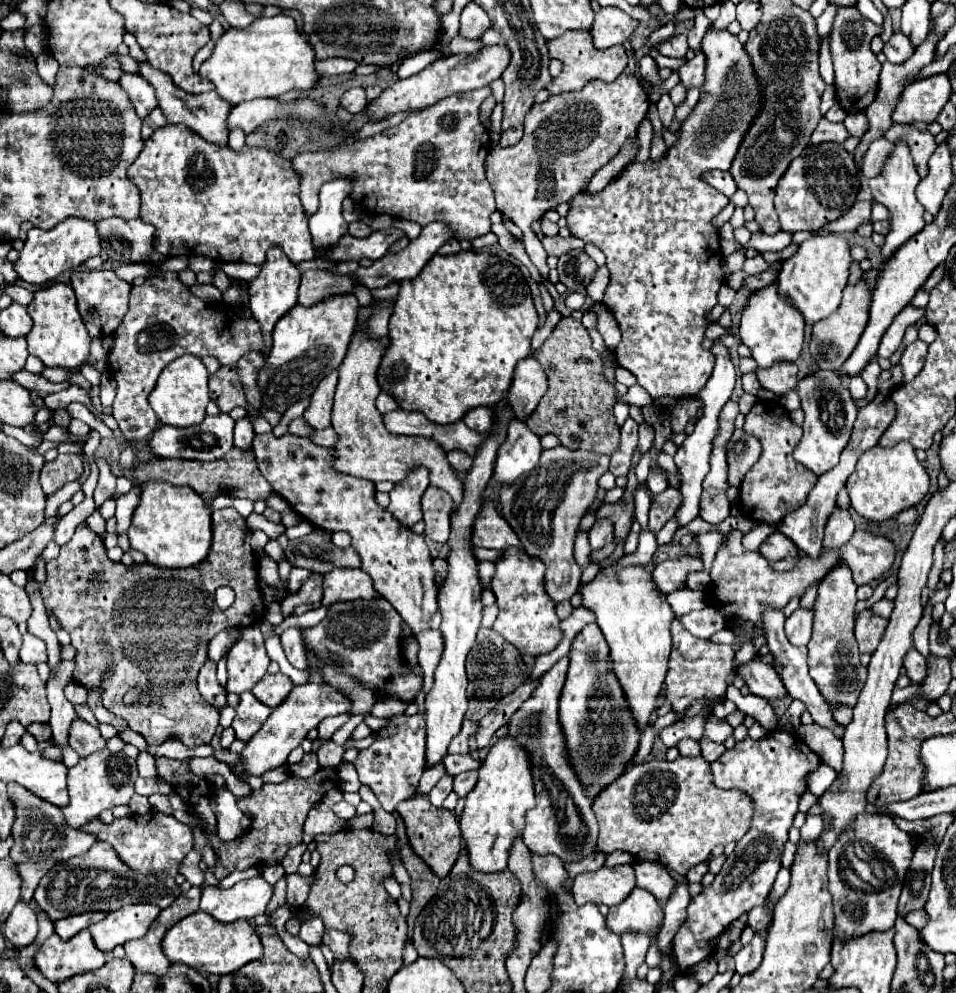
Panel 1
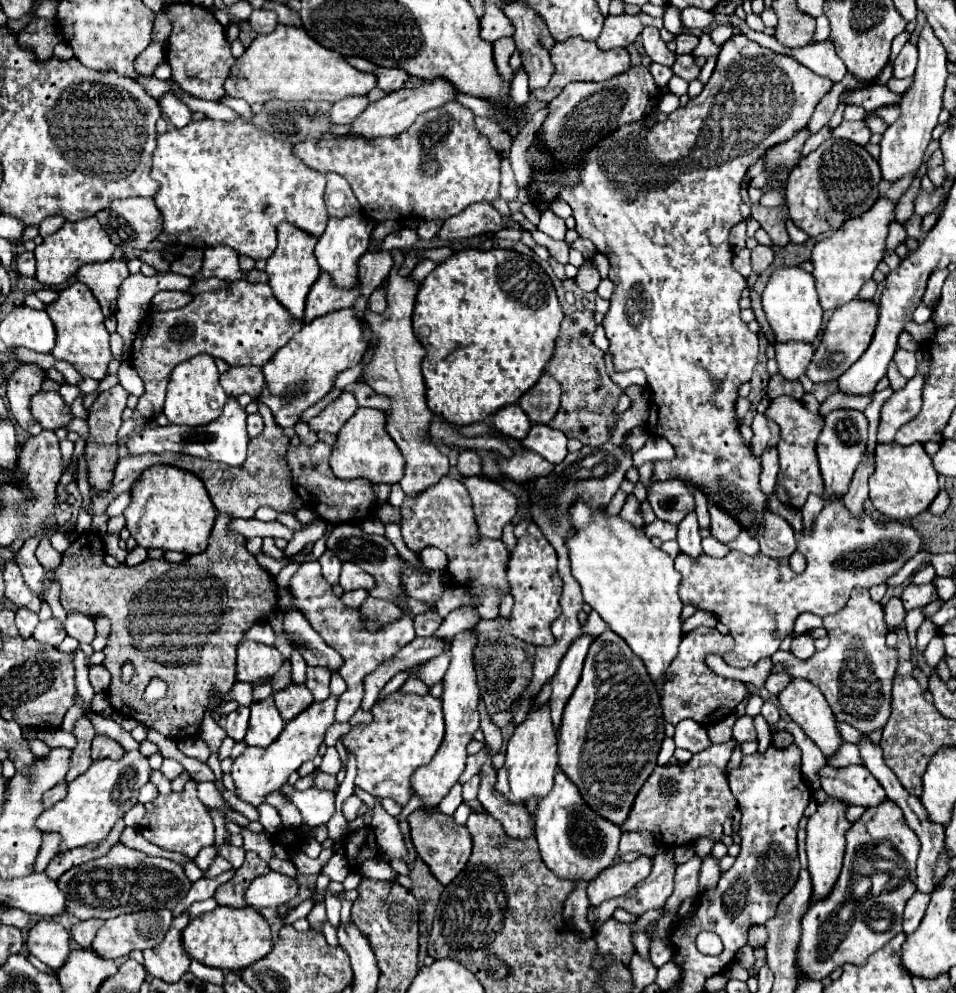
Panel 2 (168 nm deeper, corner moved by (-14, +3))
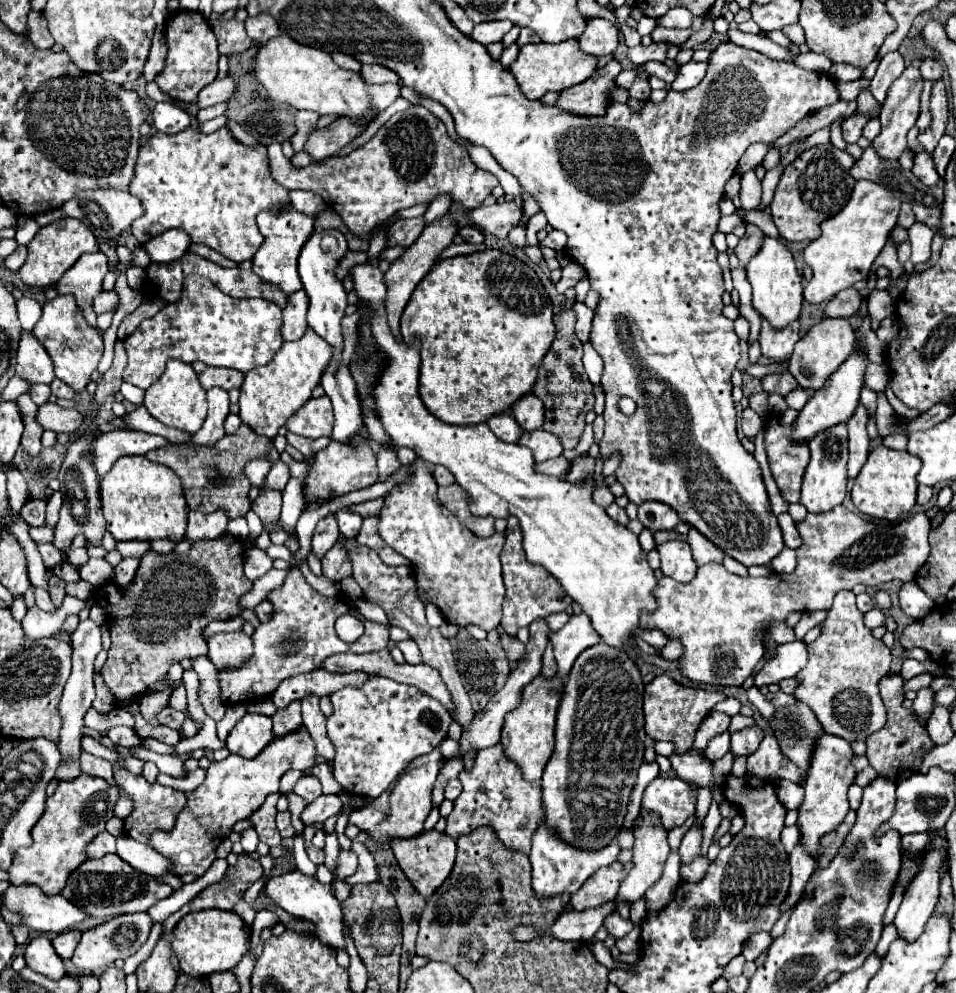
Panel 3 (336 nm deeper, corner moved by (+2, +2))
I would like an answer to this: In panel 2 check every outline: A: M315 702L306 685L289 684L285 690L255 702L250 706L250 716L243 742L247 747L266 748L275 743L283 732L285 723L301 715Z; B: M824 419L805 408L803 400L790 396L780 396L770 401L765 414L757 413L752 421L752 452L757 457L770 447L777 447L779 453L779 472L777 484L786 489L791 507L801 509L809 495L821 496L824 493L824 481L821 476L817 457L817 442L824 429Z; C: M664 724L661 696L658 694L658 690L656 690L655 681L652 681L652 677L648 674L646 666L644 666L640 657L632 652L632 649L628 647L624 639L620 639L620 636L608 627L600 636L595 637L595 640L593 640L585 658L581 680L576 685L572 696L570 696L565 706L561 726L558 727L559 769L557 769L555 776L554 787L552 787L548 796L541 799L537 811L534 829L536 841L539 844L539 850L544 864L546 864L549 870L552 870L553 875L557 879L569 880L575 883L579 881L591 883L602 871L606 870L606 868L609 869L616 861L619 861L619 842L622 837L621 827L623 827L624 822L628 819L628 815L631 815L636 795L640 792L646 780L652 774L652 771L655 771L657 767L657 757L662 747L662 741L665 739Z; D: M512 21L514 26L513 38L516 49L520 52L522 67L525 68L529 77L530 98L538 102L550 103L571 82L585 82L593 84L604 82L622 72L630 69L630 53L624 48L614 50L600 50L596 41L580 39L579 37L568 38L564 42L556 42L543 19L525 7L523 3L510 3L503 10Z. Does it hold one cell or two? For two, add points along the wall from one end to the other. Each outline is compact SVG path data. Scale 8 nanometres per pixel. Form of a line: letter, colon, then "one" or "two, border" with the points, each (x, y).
A: two, border (273, 696), (275, 707), (279, 711), (284, 723)
B: two, border (764, 415), (769, 417), (778, 426), (779, 438), (777, 446)
C: two, border (558, 769), (576, 786), (583, 801), (591, 809), (609, 822), (620, 827)
D: two, border (555, 41), (548, 51), (554, 68), (551, 76), (541, 87), (535, 87), (531, 91)

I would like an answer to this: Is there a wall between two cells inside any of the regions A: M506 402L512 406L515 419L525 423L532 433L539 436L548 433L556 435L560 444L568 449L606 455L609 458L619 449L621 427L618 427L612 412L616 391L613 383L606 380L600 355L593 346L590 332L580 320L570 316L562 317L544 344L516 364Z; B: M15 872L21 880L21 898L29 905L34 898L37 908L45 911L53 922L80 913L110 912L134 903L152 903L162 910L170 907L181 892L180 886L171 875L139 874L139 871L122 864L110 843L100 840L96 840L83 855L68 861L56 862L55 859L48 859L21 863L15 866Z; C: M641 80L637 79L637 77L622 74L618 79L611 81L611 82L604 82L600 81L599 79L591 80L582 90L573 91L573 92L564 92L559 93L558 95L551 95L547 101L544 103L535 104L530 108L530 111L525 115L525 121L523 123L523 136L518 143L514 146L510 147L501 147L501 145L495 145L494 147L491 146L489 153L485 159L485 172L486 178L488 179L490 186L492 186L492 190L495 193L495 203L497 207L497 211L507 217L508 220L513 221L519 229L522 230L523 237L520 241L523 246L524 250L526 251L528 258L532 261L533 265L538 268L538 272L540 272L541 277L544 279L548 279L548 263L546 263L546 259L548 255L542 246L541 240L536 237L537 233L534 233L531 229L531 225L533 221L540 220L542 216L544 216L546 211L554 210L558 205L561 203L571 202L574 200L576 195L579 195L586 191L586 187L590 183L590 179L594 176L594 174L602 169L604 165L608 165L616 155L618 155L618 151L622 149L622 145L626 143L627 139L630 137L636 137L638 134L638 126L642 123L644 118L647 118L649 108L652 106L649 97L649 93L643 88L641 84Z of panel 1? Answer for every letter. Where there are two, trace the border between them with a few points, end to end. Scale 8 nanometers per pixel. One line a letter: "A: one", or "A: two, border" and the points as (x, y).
A: two, border (533, 354), (545, 373), (546, 389), (538, 400), (537, 405), (523, 422)
B: two, border (57, 863), (41, 877), (35, 887), (33, 897)
C: one

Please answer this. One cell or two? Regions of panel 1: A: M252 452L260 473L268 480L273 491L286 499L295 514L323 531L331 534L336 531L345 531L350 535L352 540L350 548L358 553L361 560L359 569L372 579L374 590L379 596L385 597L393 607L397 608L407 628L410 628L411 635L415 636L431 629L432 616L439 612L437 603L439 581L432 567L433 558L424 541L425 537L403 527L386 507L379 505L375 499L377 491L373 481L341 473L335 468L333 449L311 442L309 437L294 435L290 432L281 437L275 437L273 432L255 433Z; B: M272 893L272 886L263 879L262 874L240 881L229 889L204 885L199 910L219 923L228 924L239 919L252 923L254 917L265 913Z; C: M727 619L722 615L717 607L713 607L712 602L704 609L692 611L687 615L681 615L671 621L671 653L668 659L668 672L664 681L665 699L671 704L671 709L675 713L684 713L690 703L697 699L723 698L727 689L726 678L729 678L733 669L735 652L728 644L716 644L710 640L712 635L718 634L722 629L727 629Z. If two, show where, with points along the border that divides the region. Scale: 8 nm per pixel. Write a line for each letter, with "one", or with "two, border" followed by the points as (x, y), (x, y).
A: one
B: one
C: two, border (676, 617), (696, 637), (709, 640)

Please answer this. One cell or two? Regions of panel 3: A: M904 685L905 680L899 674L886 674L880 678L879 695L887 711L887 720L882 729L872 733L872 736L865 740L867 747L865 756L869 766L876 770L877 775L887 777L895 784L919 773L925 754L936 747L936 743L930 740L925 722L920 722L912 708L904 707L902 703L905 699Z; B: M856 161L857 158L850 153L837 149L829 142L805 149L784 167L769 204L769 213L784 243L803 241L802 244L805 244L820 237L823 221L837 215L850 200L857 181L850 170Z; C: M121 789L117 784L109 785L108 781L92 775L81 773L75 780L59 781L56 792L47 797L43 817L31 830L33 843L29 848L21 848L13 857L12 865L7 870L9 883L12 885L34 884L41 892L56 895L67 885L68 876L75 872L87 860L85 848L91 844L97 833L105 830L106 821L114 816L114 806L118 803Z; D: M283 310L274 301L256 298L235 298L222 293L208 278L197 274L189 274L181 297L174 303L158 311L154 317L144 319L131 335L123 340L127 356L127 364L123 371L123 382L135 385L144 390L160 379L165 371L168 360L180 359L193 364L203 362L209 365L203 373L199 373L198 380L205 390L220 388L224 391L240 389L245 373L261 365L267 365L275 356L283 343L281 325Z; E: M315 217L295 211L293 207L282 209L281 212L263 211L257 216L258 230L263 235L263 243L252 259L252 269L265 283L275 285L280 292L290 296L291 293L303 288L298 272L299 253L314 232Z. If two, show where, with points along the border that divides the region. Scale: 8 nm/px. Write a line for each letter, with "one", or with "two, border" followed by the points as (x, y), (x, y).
A: one
B: one
C: one
D: two, border (209, 366), (236, 368), (244, 373)
E: one

